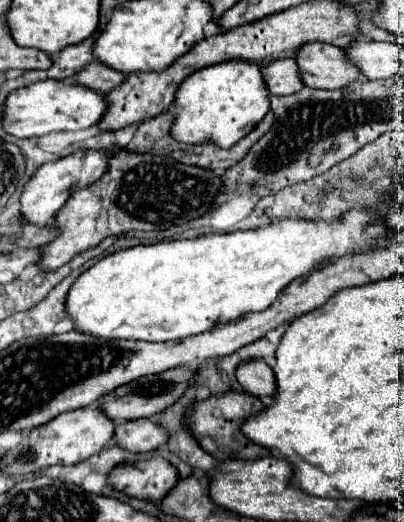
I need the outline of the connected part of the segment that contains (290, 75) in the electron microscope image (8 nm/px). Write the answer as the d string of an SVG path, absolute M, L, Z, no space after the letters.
M276 59L274 63L262 67L262 75L272 95L292 95L304 87L294 59Z

